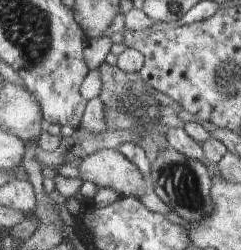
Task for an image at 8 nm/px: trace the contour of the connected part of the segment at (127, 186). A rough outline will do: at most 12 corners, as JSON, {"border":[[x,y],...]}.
{"border":[[119,150],[88,155],[83,181],[140,199],[153,189]]}

